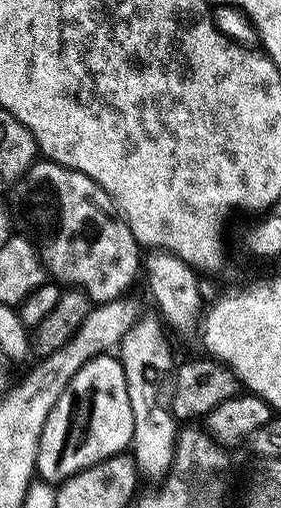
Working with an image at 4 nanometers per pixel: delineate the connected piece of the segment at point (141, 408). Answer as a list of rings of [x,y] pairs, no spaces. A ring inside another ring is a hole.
[[[155,318],[139,319],[138,324],[126,334],[120,344],[120,358],[128,377],[128,397],[132,397],[132,413],[136,417],[133,458],[145,478],[147,475],[150,479],[161,480],[173,468],[174,454],[178,451],[180,423],[174,418],[173,410],[167,404],[166,407],[162,404],[162,378],[175,370],[176,362],[174,363],[174,355],[166,344],[166,335],[162,332],[163,320]]]

